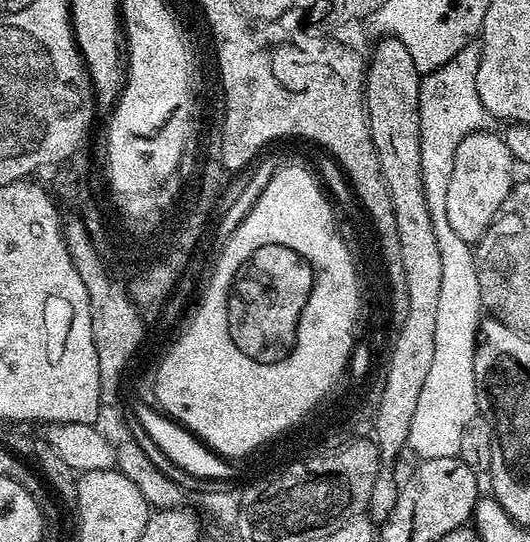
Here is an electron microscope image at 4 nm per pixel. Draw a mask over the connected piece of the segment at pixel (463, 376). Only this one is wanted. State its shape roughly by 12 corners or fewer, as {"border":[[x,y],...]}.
{"border":[[480,44],[421,78],[419,167],[443,275],[411,418],[421,461],[478,416],[477,259],[447,220],[455,151],[490,128]]}

